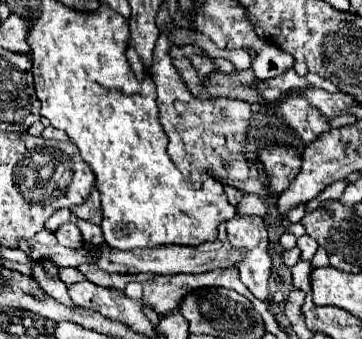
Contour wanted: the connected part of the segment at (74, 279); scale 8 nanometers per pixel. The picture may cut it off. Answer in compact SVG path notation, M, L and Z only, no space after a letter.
M59 267L59 279L69 287L73 283L79 283L79 281L85 281L85 277L81 275L79 269L75 267Z

